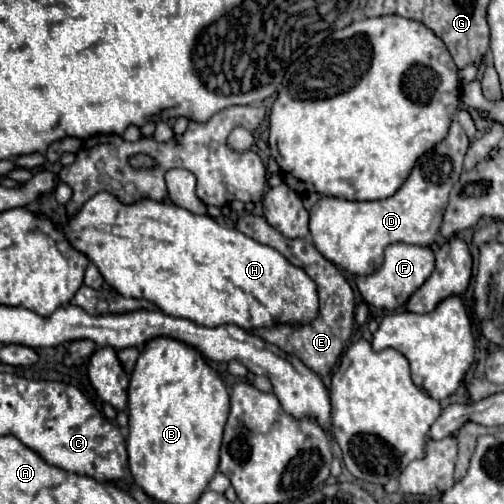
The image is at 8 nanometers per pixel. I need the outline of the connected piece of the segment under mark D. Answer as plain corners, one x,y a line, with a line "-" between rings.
458,120
452,122
448,136
430,152
418,158
408,180
396,194
384,200
350,202
344,198
322,196
310,210
310,234
322,256
352,274
372,274
382,266
382,254
388,244
406,242
430,246
442,222
448,204
448,192
462,174
462,160
468,150
468,136

